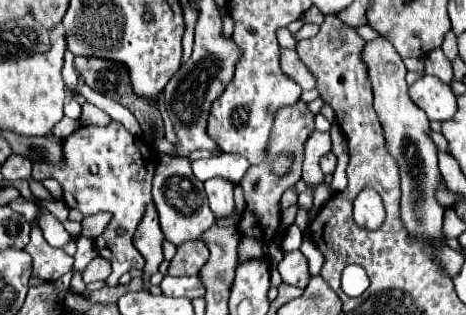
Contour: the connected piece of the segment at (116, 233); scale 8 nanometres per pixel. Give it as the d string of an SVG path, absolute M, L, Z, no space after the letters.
M111 122L107 126L81 126L77 128L73 134L69 134L63 140L65 146L65 158L57 164L57 166L49 166L47 162L35 162L33 164L33 178L35 180L45 180L45 178L55 178L61 188L63 188L63 200L69 208L77 208L81 214L97 214L97 212L111 212L113 220L107 226L107 230L95 240L95 246L99 250L99 254L103 258L107 258L113 266L111 276L107 278L107 286L117 286L119 284L119 276L129 272L131 268L139 268L143 270L145 260L139 254L139 250L133 246L133 234L145 214L145 206L149 206L151 202L151 182L153 182L153 174L155 174L155 156L153 158L143 158L143 154L139 150L153 150L143 138L137 138L133 134L129 134L123 124L119 122Z

